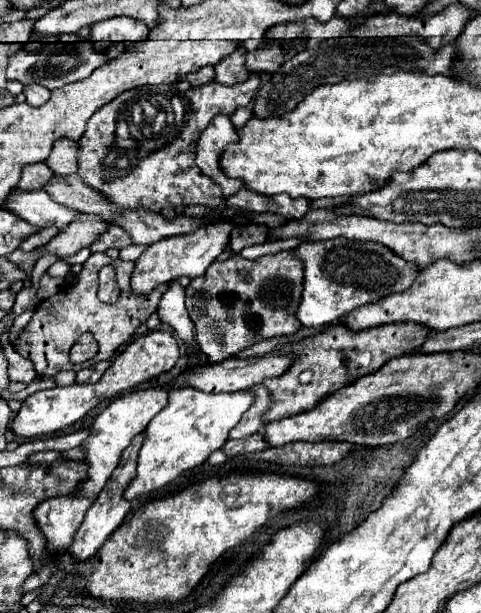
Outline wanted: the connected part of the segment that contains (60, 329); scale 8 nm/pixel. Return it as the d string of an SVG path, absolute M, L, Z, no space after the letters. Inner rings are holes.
M104 252L102 254L92 254L80 272L80 280L74 286L62 288L56 296L42 300L36 310L32 320L28 322L28 326L24 328L24 358L32 360L34 370L40 376L56 376L60 370L82 370L82 368L90 368L92 364L100 362L100 360L110 360L116 350L120 346L124 346L130 336L134 334L134 330L144 324L148 320L150 314L154 314L158 310L160 298L164 296L164 292L168 290L168 284L160 284L152 294L148 296L136 296L130 290L130 274L132 274L134 262L124 262L124 260L112 260L108 258ZM106 264L112 264L116 270L116 280L120 282L120 298L114 304L102 304L96 298L96 290L98 290L98 270ZM82 334L94 334L100 350L98 354L82 364L70 364L68 354L70 348L74 346L74 342L82 336Z

